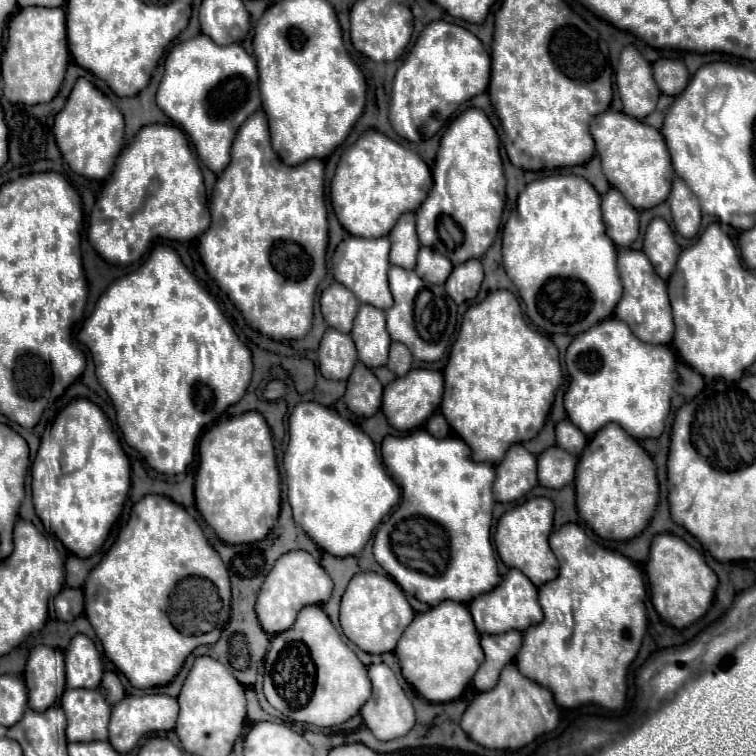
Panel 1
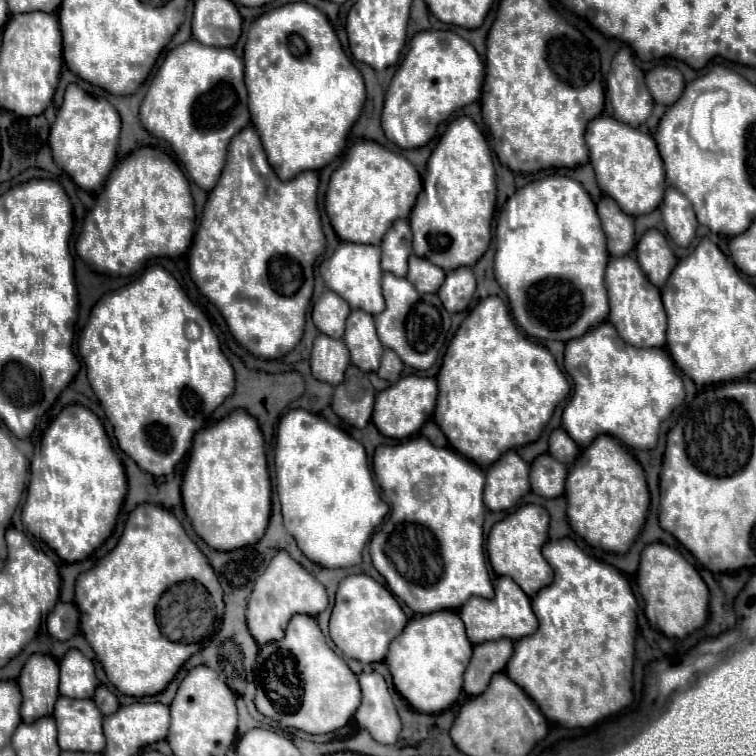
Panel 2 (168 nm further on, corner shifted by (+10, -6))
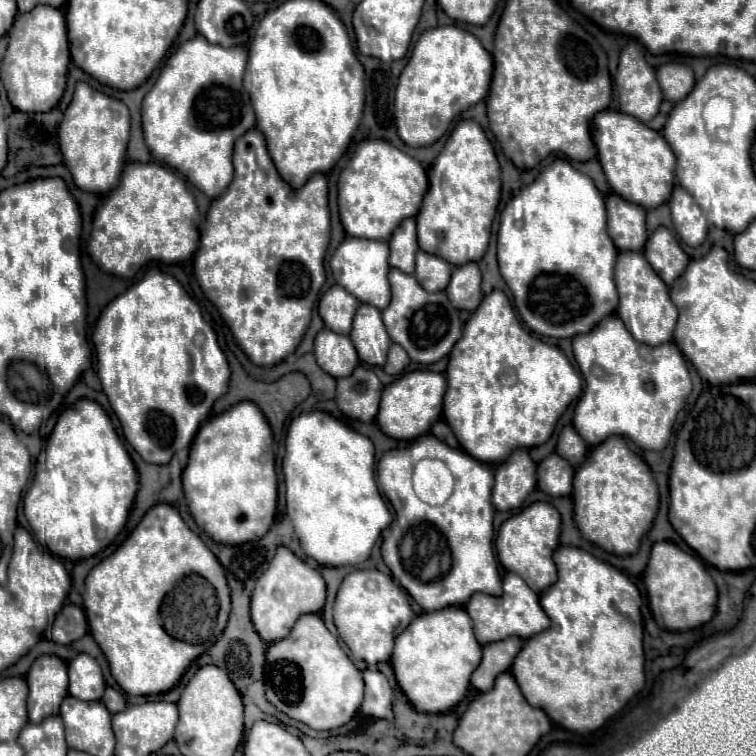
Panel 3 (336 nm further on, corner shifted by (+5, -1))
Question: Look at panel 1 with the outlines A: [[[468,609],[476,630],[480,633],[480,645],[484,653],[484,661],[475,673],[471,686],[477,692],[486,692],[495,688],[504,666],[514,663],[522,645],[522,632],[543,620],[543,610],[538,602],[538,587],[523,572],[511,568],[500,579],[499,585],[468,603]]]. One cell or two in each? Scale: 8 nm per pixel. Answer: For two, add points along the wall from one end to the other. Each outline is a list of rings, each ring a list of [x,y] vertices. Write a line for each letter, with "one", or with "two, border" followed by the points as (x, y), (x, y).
A: two, border (521, 633), (518, 630), (510, 630), (498, 634), (480, 635)

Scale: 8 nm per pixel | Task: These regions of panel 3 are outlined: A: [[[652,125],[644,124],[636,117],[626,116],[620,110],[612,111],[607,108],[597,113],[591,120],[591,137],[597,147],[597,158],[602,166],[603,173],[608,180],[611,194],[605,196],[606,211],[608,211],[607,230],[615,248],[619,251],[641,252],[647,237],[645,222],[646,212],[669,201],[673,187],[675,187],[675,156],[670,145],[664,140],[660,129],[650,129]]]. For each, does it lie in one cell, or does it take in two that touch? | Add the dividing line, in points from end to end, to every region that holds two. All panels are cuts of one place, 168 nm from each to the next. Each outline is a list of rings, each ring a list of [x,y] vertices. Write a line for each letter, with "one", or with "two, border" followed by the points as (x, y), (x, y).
A: two, border (611, 192), (617, 193), (631, 203), (639, 204), (646, 210)

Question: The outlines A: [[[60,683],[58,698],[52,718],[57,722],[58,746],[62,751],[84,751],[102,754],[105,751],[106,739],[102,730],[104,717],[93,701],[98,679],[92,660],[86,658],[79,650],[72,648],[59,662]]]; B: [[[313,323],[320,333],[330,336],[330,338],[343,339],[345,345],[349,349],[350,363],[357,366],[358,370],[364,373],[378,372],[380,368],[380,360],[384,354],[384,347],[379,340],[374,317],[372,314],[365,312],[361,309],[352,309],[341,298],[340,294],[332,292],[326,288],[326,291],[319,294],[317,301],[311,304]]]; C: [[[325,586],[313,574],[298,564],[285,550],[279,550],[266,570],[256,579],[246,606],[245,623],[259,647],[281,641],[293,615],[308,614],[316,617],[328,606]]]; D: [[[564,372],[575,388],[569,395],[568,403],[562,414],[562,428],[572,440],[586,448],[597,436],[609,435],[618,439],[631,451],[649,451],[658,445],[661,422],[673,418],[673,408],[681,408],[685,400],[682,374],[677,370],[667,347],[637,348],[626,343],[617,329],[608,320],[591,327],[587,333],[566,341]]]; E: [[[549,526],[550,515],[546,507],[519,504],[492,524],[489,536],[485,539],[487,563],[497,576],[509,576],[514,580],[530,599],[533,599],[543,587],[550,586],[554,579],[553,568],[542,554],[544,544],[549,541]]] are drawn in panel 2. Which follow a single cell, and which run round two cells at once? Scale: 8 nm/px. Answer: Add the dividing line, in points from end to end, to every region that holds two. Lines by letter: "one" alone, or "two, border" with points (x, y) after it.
A: two, border (60, 696), (76, 698), (91, 699)
B: two, border (352, 309), (345, 321), (343, 338)
C: one
D: one
E: one

